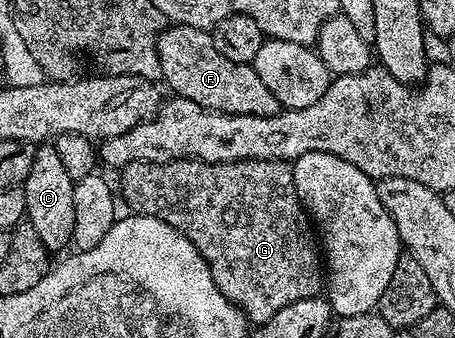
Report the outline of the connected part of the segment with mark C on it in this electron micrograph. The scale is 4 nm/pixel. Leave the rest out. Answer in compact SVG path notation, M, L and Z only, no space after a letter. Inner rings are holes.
M48 142L41 143L36 149L34 166L30 166L30 174L22 185L26 198L24 215L27 223L38 230L38 238L50 250L69 247L74 234L74 190L75 183L66 174L66 166L62 166L62 158L58 158L58 150Z

